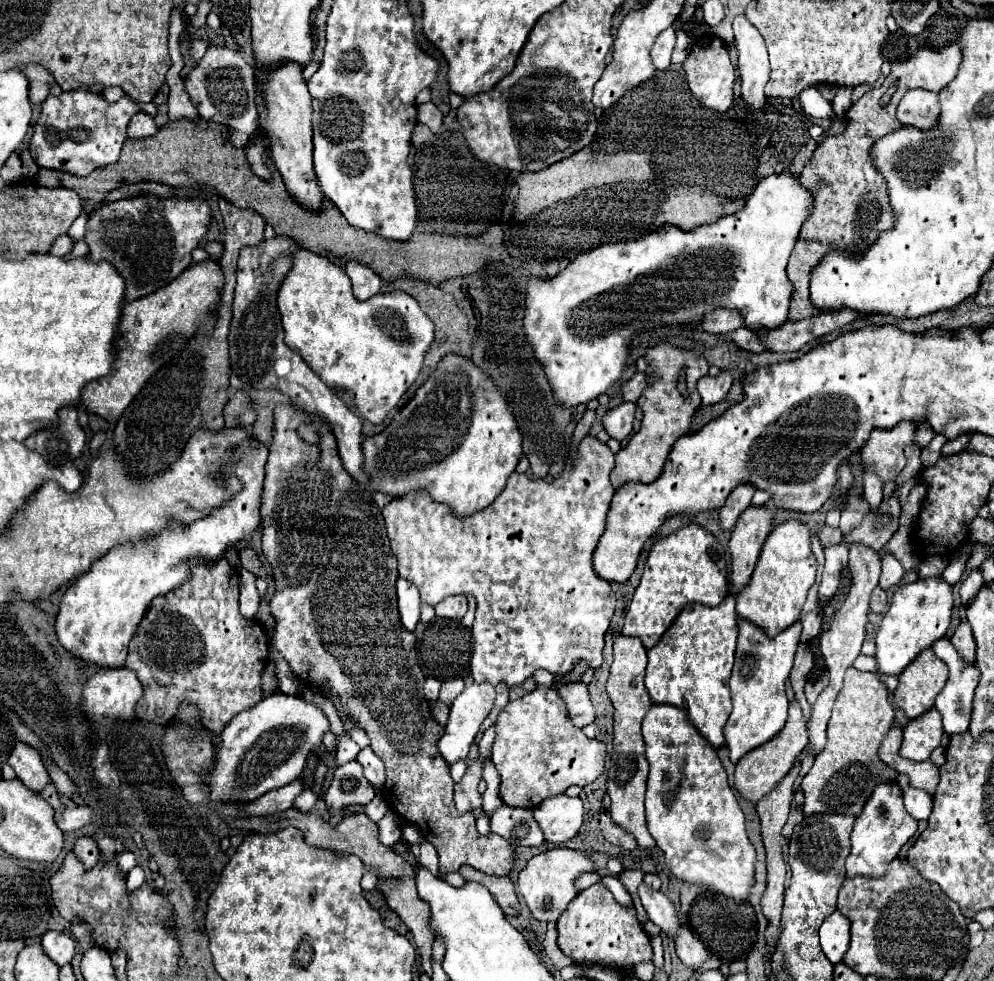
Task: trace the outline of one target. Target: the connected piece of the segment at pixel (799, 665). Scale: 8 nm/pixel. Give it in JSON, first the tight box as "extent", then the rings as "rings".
{"extent":[790,643,812,719],"rings":[[[800,643],[798,645],[798,651],[796,651],[796,657],[794,657],[794,667],[792,667],[792,673],[790,673],[790,681],[792,681],[792,689],[794,689],[794,695],[804,711],[804,717],[810,719],[810,705],[808,701],[804,699],[804,685],[806,685],[806,677],[808,673],[812,671],[812,653],[808,651],[806,643]]]}

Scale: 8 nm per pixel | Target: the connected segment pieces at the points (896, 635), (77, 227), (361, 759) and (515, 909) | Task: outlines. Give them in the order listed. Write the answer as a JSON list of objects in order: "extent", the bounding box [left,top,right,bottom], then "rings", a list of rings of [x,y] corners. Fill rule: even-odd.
[{"extent":[876,577,952,675],"rings":[[[940,577],[920,579],[916,583],[898,587],[892,597],[890,609],[884,613],[876,631],[876,673],[900,675],[920,655],[920,651],[942,639],[950,625],[952,601],[952,585],[948,585]]]},{"extent":[68,213,88,241],"rings":[[[82,213],[82,215],[70,225],[70,229],[68,229],[68,237],[72,237],[72,241],[82,239],[84,233],[86,233],[86,223],[88,223],[88,215]]]},{"extent":[356,747,386,793],"rings":[[[368,747],[368,749],[362,749],[360,755],[356,757],[358,763],[362,763],[364,767],[364,775],[368,777],[368,781],[374,785],[376,793],[382,791],[384,787],[384,781],[386,781],[386,771],[384,771],[384,763],[376,757],[376,753]]]},{"extent":[460,865,520,915],"rings":[[[464,865],[460,869],[460,875],[466,881],[476,881],[476,883],[484,885],[492,893],[494,901],[502,907],[504,915],[520,915],[520,903],[518,903],[518,897],[516,897],[516,891],[514,891],[510,877],[490,877],[482,871],[468,867],[468,865]]]}]

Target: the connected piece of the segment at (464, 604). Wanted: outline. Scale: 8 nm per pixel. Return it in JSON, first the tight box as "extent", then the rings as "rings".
{"extent":[436,595,468,619],"rings":[[[456,595],[456,597],[446,597],[444,601],[440,601],[436,605],[436,615],[442,619],[462,619],[468,611],[468,601],[464,595]]]}

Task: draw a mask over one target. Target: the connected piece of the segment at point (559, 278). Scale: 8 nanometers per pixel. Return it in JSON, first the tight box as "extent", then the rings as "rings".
{"extent":[524,173,812,407],"rings":[[[786,173],[782,175],[770,175],[766,179],[762,179],[756,187],[756,191],[750,195],[750,199],[746,201],[746,205],[736,211],[734,215],[726,215],[722,219],[718,219],[716,223],[710,225],[700,225],[698,229],[692,231],[682,231],[678,227],[672,225],[664,225],[652,233],[648,233],[642,239],[636,241],[622,241],[622,243],[604,243],[588,253],[580,253],[564,271],[560,271],[556,277],[544,281],[538,277],[532,277],[528,281],[528,293],[526,293],[526,307],[524,307],[524,331],[528,337],[528,343],[532,347],[534,359],[542,365],[544,375],[550,383],[550,389],[554,393],[554,401],[562,407],[574,407],[580,403],[588,403],[592,399],[596,399],[598,395],[602,395],[612,383],[616,383],[620,379],[620,375],[624,373],[626,367],[626,355],[628,355],[628,345],[630,339],[636,331],[640,329],[652,329],[652,327],[660,327],[660,325],[684,325],[684,323],[698,323],[702,319],[702,315],[714,307],[732,307],[738,309],[742,313],[742,317],[746,319],[748,329],[758,329],[758,327],[768,327],[768,329],[776,329],[780,327],[786,319],[788,319],[788,307],[790,307],[790,297],[792,297],[792,285],[786,277],[786,263],[788,257],[794,249],[796,237],[800,233],[800,227],[804,223],[804,219],[808,217],[812,209],[812,195],[808,195],[808,189],[804,189],[800,185],[800,181],[796,177],[790,177]]]}

